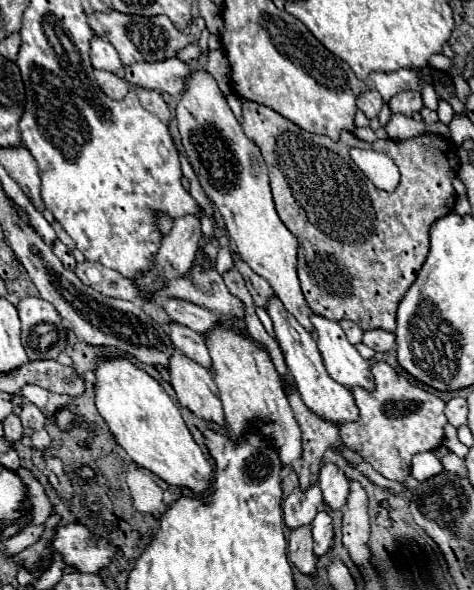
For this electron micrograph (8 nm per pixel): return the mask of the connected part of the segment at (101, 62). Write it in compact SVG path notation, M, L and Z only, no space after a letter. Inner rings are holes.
M97 36L91 40L91 62L93 62L93 68L107 70L113 74L117 74L119 68L123 66L113 44L103 38L97 38Z

